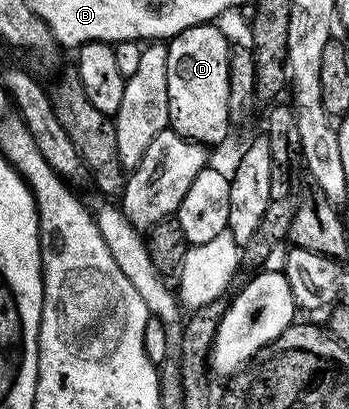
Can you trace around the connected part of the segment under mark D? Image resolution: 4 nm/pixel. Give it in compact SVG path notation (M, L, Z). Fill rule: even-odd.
M199 24L165 43L166 95L169 125L192 142L211 144L226 134L229 112L229 60L231 45L214 24Z

